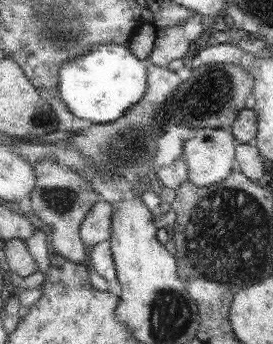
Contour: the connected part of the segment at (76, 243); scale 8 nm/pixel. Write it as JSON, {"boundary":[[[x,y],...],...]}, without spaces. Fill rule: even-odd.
{"boundary":[[[43,160],[35,168],[38,183],[29,203],[36,216],[46,224],[46,230],[52,235],[52,247],[55,253],[71,262],[85,264],[89,260],[88,247],[81,236],[81,229],[89,213],[93,211],[99,195],[92,182],[79,172],[55,164],[53,160]]]}

